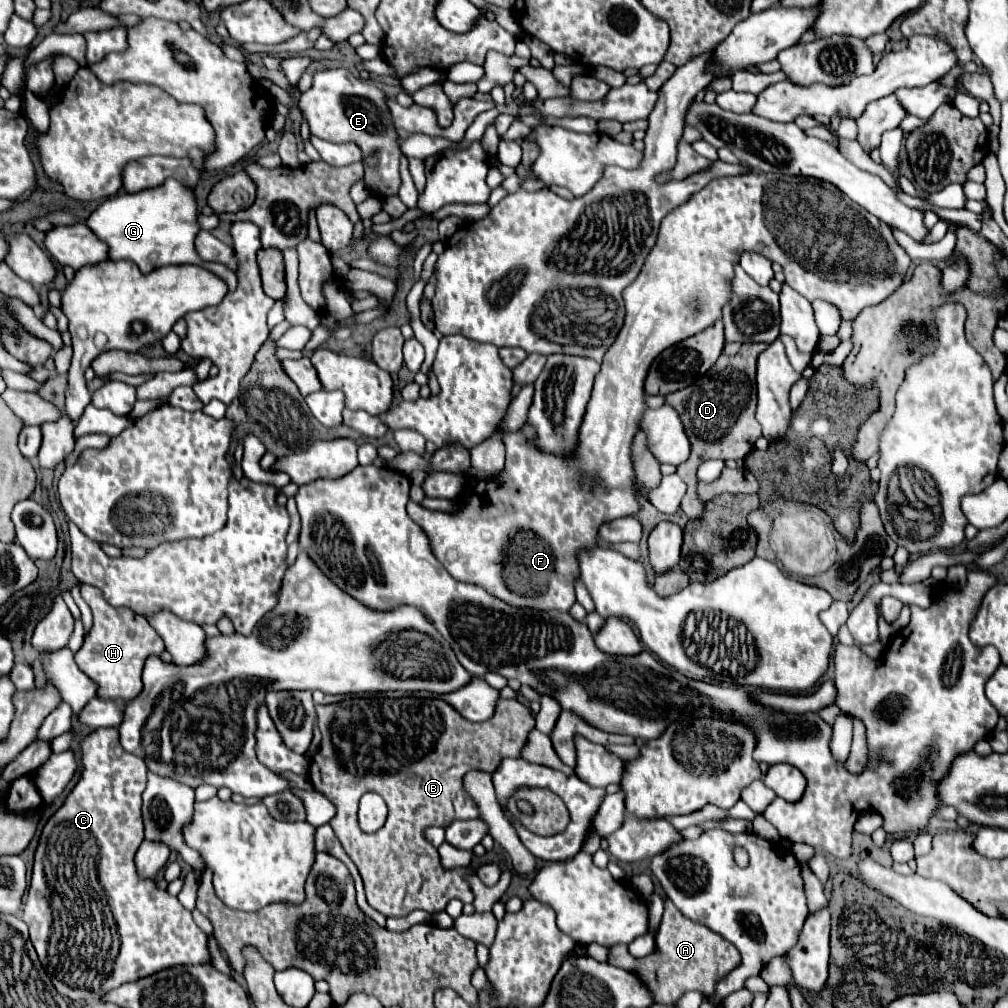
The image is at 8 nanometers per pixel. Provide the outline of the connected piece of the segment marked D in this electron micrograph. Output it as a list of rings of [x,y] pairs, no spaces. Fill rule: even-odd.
[[[742,344],[736,356],[722,354],[714,368],[698,378],[692,386],[682,388],[674,394],[666,396],[666,402],[672,404],[686,428],[686,434],[692,442],[690,458],[678,466],[678,476],[686,484],[696,484],[696,468],[710,458],[730,460],[730,458],[744,458],[750,452],[754,442],[762,436],[760,424],[754,418],[756,410],[756,360],[758,354],[768,344]]]

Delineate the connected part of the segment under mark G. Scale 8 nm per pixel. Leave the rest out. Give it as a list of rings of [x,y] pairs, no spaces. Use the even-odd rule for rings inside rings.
[[[168,178],[158,188],[142,190],[138,194],[120,192],[114,198],[108,198],[92,212],[88,226],[100,240],[110,246],[112,260],[132,260],[144,274],[160,268],[162,264],[197,264],[226,281],[229,291],[236,290],[238,278],[234,272],[220,263],[204,262],[196,254],[194,240],[200,232],[196,194],[192,188],[174,178]]]

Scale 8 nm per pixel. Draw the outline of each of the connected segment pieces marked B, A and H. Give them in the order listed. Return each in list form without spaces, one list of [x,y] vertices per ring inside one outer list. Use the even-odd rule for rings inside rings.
[[[346,698],[338,704],[328,704],[328,706],[316,706],[316,712],[318,712],[318,728],[322,732],[322,744],[314,756],[312,756],[309,766],[310,775],[314,776],[316,773],[322,775],[322,786],[318,786],[318,792],[324,792],[324,796],[328,800],[332,800],[332,804],[336,806],[336,816],[332,818],[332,826],[334,826],[334,832],[336,836],[340,838],[344,850],[348,856],[352,856],[352,862],[356,864],[356,868],[360,870],[360,876],[364,880],[364,890],[366,890],[366,899],[368,904],[375,908],[386,916],[406,916],[410,914],[412,910],[420,909],[434,914],[434,912],[442,912],[448,904],[448,900],[452,898],[458,898],[462,902],[472,902],[474,900],[474,894],[470,890],[470,884],[468,884],[468,876],[472,874],[472,868],[466,866],[466,868],[458,868],[458,870],[446,870],[442,864],[440,864],[440,856],[436,854],[436,848],[432,848],[432,844],[424,838],[424,828],[432,826],[432,824],[438,824],[438,826],[446,826],[448,822],[460,818],[460,820],[466,820],[466,818],[478,818],[480,816],[480,810],[478,806],[474,804],[474,800],[470,796],[466,796],[466,790],[464,790],[464,784],[462,784],[462,778],[466,772],[470,770],[482,770],[482,772],[488,772],[492,774],[498,764],[504,760],[504,758],[520,758],[520,752],[522,752],[522,746],[526,744],[526,738],[530,734],[530,730],[534,730],[534,714],[530,712],[528,706],[524,706],[522,702],[518,700],[500,700],[498,702],[498,708],[496,708],[496,714],[488,720],[488,722],[482,722],[482,724],[474,724],[474,722],[466,722],[450,704],[438,700],[438,698]],[[368,790],[374,790],[378,792],[386,804],[388,804],[388,820],[386,824],[374,832],[374,834],[366,834],[360,830],[358,826],[358,800],[364,792]]]
[[[664,898],[664,914],[656,934],[656,950],[652,954],[644,958],[634,958],[628,952],[628,946],[608,948],[608,964],[638,974],[638,978],[652,992],[654,1002],[664,1006],[674,1004],[684,994],[684,990],[698,990],[704,996],[714,994],[714,986],[718,978],[726,978],[726,974],[730,974],[730,970],[734,970],[740,962],[740,954],[730,942],[726,942],[722,936],[714,934],[706,926],[698,922],[690,922],[668,900],[670,898]]]
[[[82,584],[80,594],[92,610],[94,626],[88,632],[84,646],[76,652],[76,664],[80,670],[98,684],[100,698],[134,700],[142,692],[142,668],[148,656],[160,656],[164,642],[160,634],[148,624],[146,618],[126,608],[114,608],[102,598],[102,590]]]

